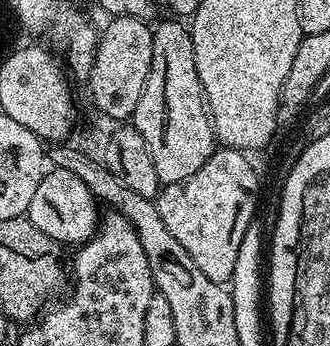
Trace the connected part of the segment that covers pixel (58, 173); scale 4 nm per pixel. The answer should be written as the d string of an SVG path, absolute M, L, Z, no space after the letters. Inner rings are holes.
M53 167L46 170L45 176L39 181L39 189L35 189L35 197L31 197L27 217L35 229L47 233L47 237L62 245L80 245L96 235L99 226L99 201L75 177L75 173L67 173L67 169Z

